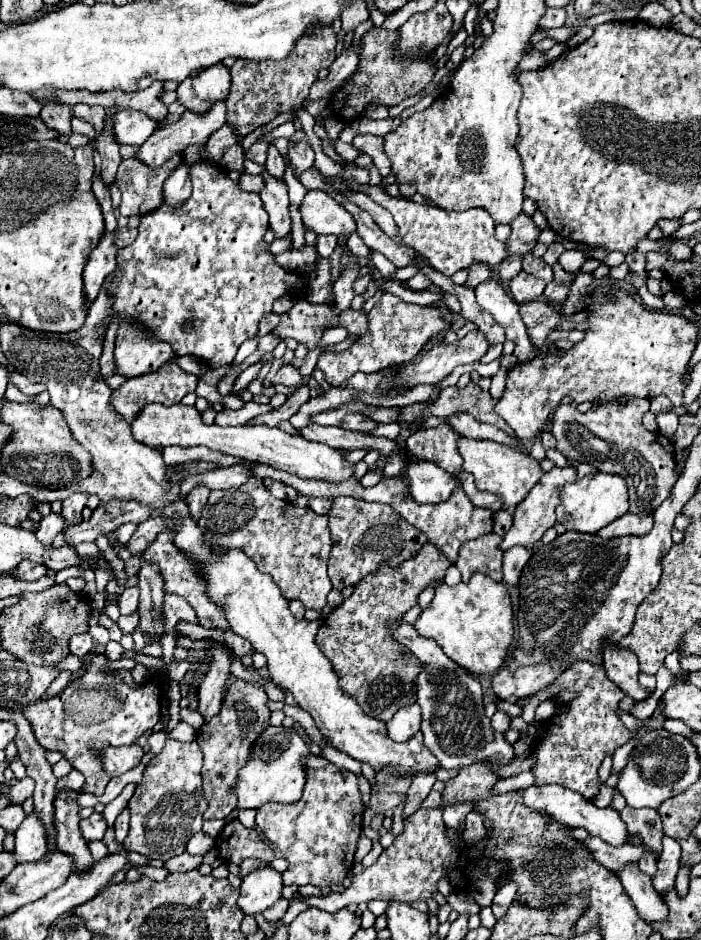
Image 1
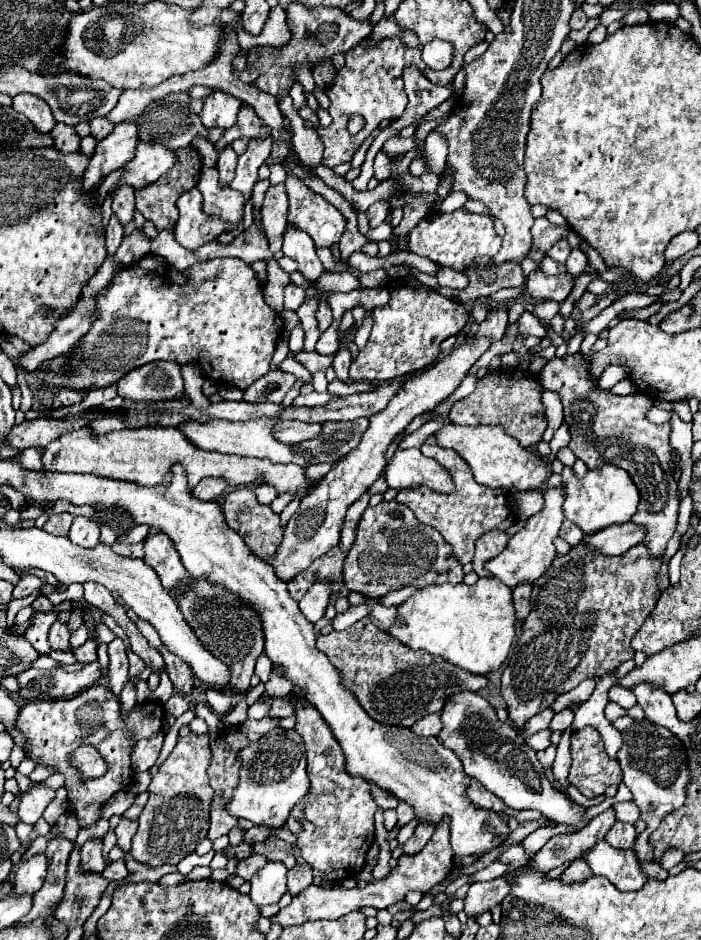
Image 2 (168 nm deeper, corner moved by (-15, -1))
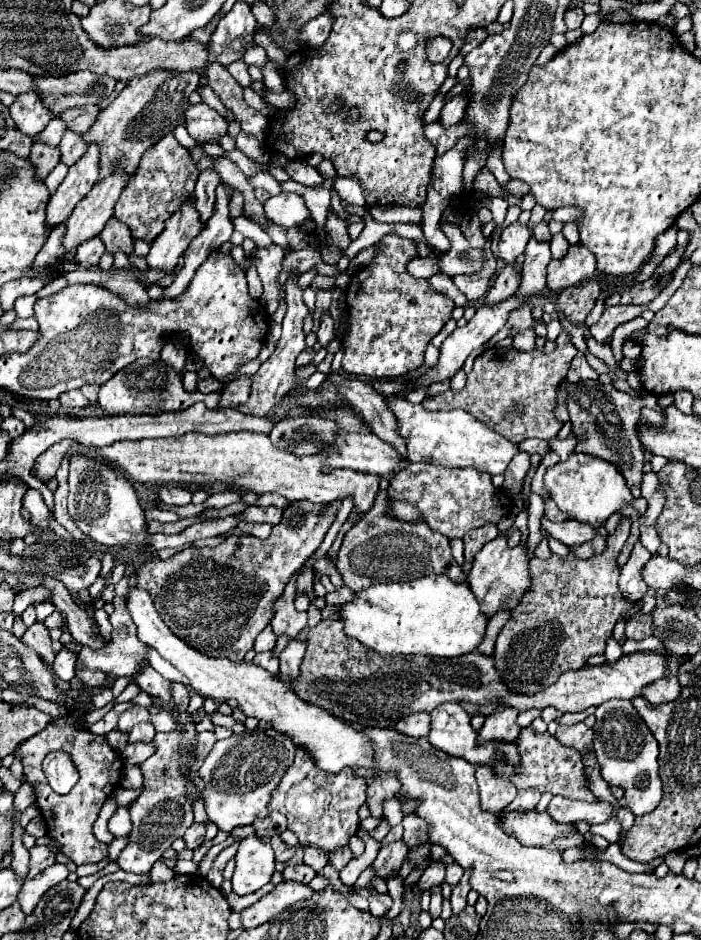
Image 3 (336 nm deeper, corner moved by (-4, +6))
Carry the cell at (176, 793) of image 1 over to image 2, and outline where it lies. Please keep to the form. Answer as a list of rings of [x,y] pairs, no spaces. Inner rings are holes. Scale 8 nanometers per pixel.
[[[189,733],[179,737],[175,749],[159,765],[149,785],[149,801],[137,819],[139,829],[131,847],[135,861],[147,867],[161,867],[165,863],[177,865],[207,837],[209,805],[213,799],[213,789],[207,777],[207,767],[211,763],[209,743],[209,735]]]

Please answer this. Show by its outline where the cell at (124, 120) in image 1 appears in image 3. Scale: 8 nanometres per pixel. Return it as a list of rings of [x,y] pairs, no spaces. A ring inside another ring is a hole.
[[[90,144],[86,154],[76,164],[70,166],[68,176],[58,186],[56,194],[50,198],[52,202],[48,202],[46,220],[50,228],[68,220],[72,208],[92,188],[92,182],[96,182],[98,174],[100,174],[100,148],[96,144]]]

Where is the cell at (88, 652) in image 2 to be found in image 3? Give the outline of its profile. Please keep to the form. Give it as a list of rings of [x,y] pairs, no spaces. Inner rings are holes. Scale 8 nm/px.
[[[62,646],[62,650],[56,654],[54,660],[54,672],[58,674],[58,678],[62,678],[64,682],[70,682],[74,678],[74,664],[76,664],[76,654],[66,650],[66,646]]]

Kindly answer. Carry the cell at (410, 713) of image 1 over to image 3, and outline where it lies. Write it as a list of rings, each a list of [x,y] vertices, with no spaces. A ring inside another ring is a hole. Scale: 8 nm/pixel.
[[[428,712],[410,714],[410,716],[402,718],[396,724],[396,730],[402,732],[402,734],[406,734],[406,736],[412,736],[412,738],[428,736],[428,732],[430,732],[430,714]]]

